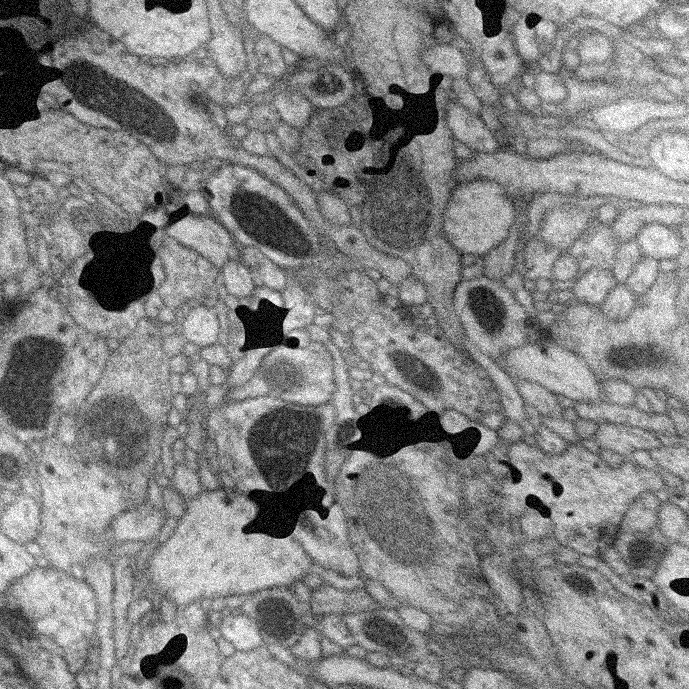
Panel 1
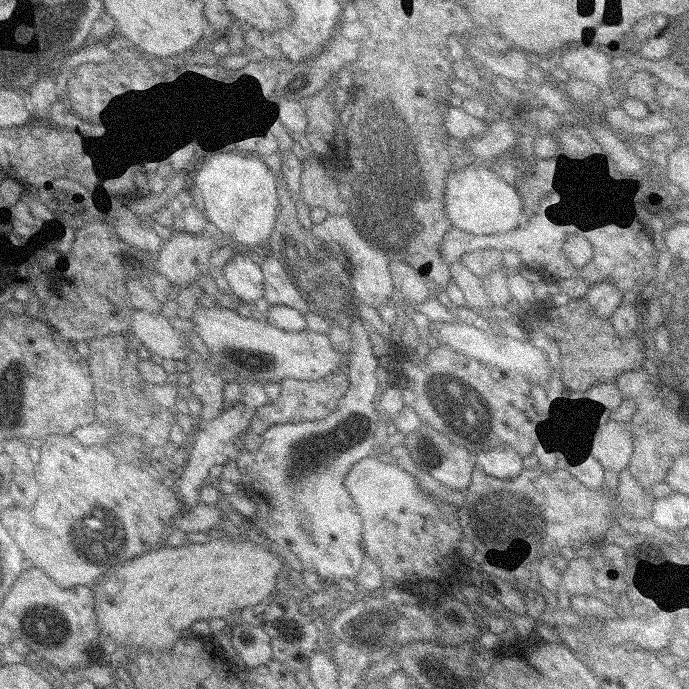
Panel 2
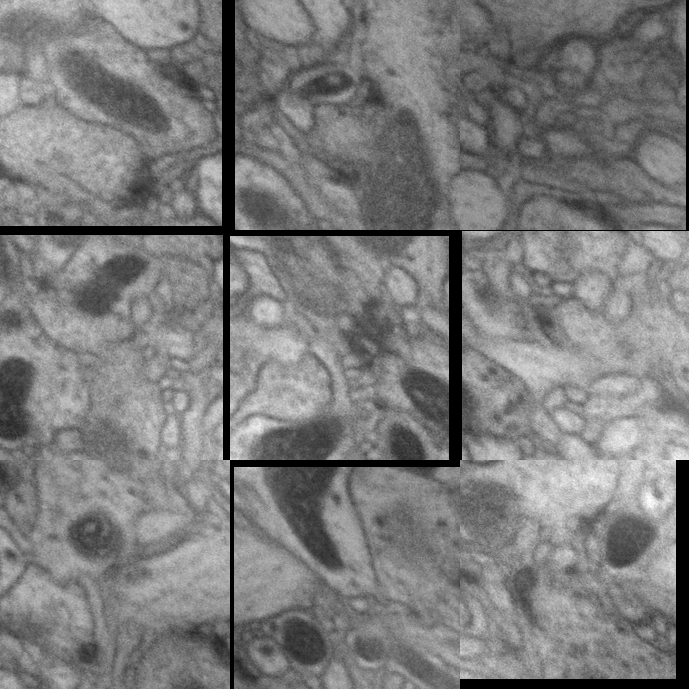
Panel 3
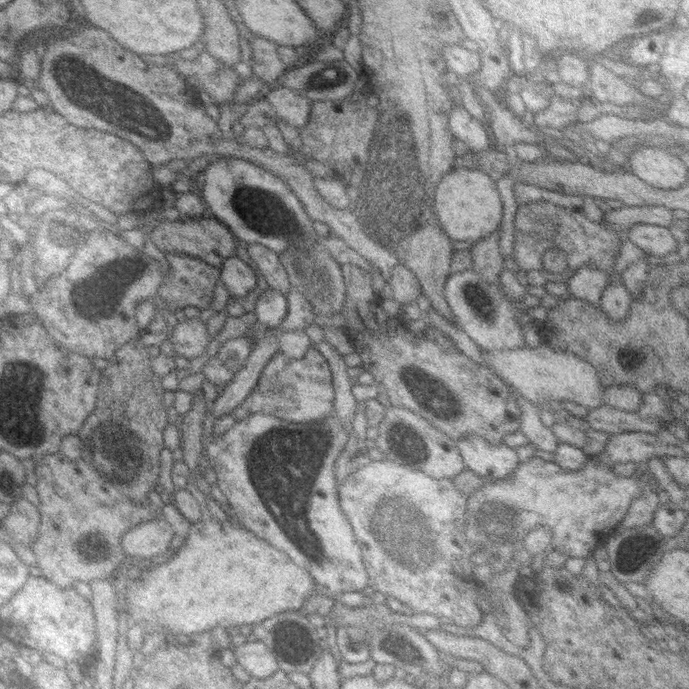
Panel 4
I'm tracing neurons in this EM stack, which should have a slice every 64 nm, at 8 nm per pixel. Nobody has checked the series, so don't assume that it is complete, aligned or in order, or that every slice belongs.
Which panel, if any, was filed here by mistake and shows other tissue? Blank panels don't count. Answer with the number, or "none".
none

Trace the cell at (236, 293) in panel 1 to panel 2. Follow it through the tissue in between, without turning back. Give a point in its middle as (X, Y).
(244, 278)

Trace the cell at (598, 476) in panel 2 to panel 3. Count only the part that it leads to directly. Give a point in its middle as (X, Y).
(573, 449)

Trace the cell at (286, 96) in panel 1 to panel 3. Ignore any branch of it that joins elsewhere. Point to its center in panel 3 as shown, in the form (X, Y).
(300, 114)

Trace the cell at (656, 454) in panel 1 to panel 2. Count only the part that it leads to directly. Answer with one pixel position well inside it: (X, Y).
(687, 476)

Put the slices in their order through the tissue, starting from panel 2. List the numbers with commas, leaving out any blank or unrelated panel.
2, 3, 4, 1

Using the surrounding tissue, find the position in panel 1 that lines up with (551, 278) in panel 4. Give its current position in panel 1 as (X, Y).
(559, 285)

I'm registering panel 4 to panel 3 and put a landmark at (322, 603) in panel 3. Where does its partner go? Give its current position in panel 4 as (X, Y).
(312, 602)

